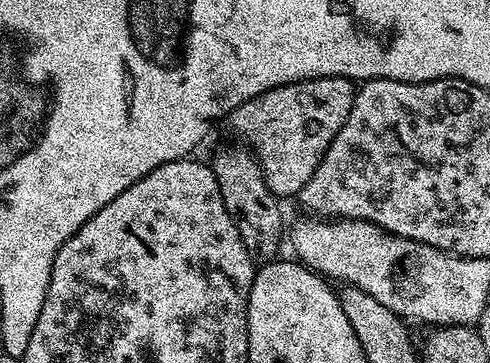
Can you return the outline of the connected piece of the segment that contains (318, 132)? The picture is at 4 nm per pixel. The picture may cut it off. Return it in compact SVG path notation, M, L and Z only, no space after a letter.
M334 77L333 79L303 79L301 83L287 83L281 87L270 89L261 95L250 97L242 105L232 110L230 122L232 131L237 135L239 142L255 155L264 171L264 180L269 189L278 197L284 195L299 196L300 190L314 177L314 169L328 152L330 141L342 129L346 117L350 117L352 102L356 96L356 87L353 80Z

